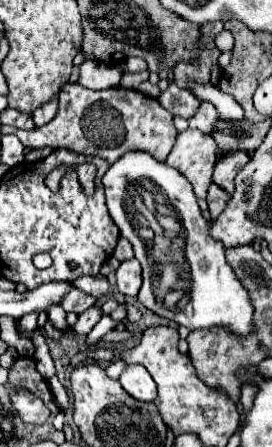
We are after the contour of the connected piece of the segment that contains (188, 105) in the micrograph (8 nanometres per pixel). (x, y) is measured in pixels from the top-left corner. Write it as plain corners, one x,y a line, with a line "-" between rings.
169,84
169,88
159,96
159,102
165,110
183,118
189,118
189,114
195,114
199,106
199,100
189,90
179,88
177,84

